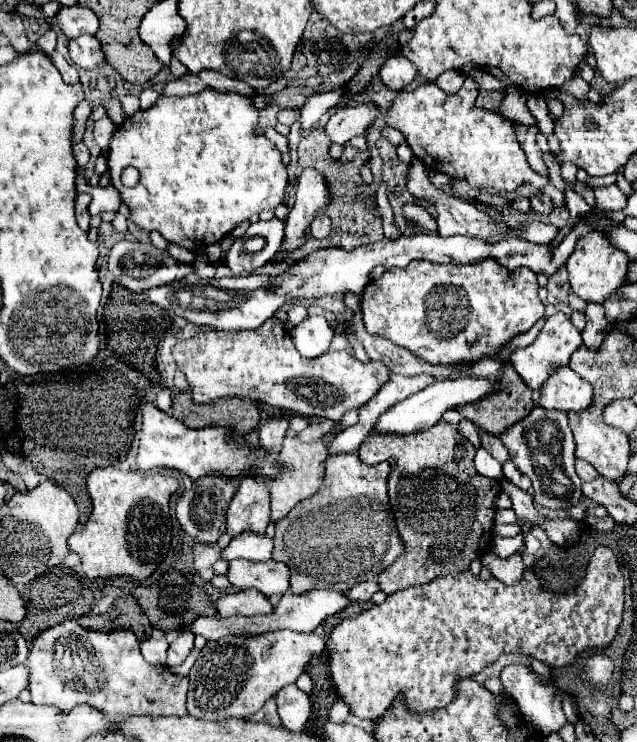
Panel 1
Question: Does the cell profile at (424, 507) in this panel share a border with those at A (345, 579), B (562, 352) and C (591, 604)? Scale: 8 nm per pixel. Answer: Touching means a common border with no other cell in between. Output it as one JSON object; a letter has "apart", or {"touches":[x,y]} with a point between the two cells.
{"A":{"touches":[389,505]},"B":"apart","C":{"touches":[429,582]}}

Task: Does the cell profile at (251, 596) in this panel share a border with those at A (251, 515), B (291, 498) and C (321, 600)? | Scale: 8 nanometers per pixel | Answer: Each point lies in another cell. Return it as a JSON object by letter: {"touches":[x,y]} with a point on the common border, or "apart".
{"A":"apart","B":"apart","C":{"touches":[244,615]}}

